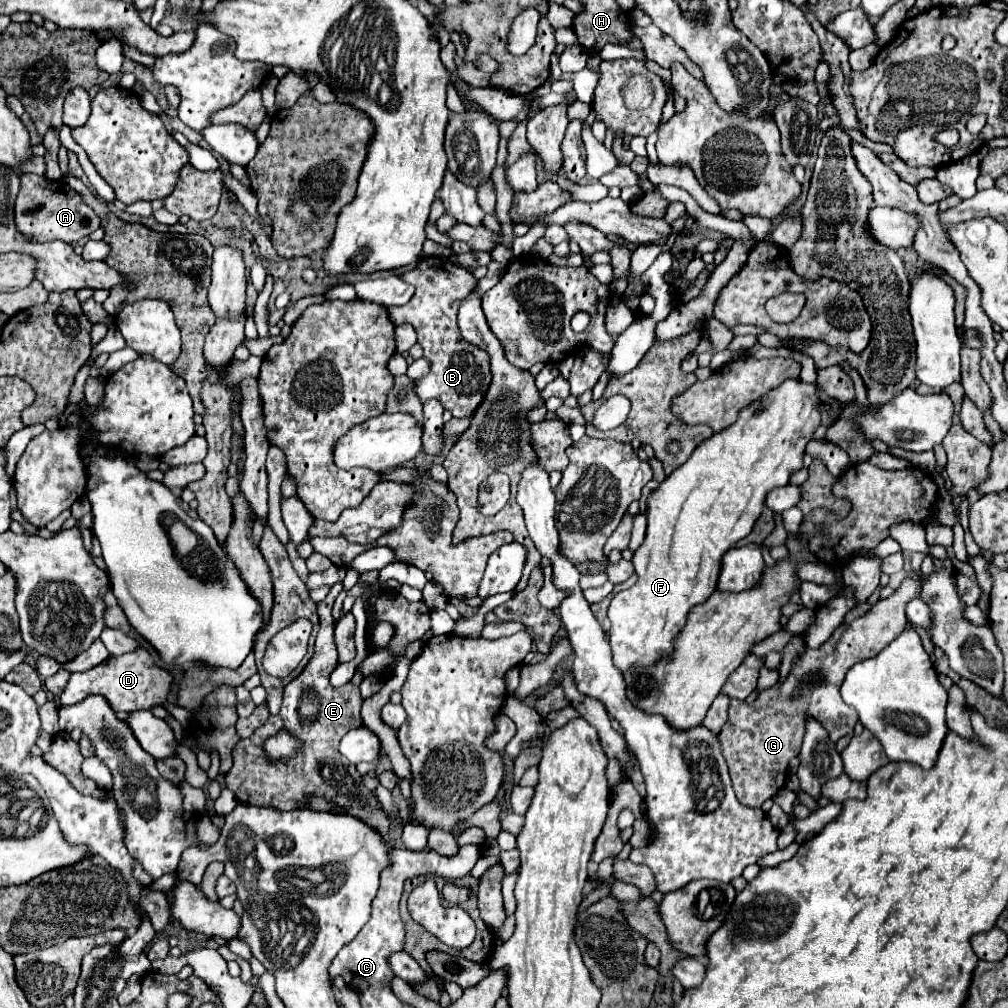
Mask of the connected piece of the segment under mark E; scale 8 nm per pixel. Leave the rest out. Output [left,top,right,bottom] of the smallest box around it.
[225,583,389,839]

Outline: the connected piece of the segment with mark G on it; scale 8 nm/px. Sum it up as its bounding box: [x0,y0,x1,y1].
[719,573,923,807]

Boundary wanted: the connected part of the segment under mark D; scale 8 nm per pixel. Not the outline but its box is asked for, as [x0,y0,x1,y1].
[61,647,173,713]

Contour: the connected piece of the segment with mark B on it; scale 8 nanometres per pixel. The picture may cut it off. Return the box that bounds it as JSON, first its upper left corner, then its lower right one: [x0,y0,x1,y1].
[387,257,491,417]

